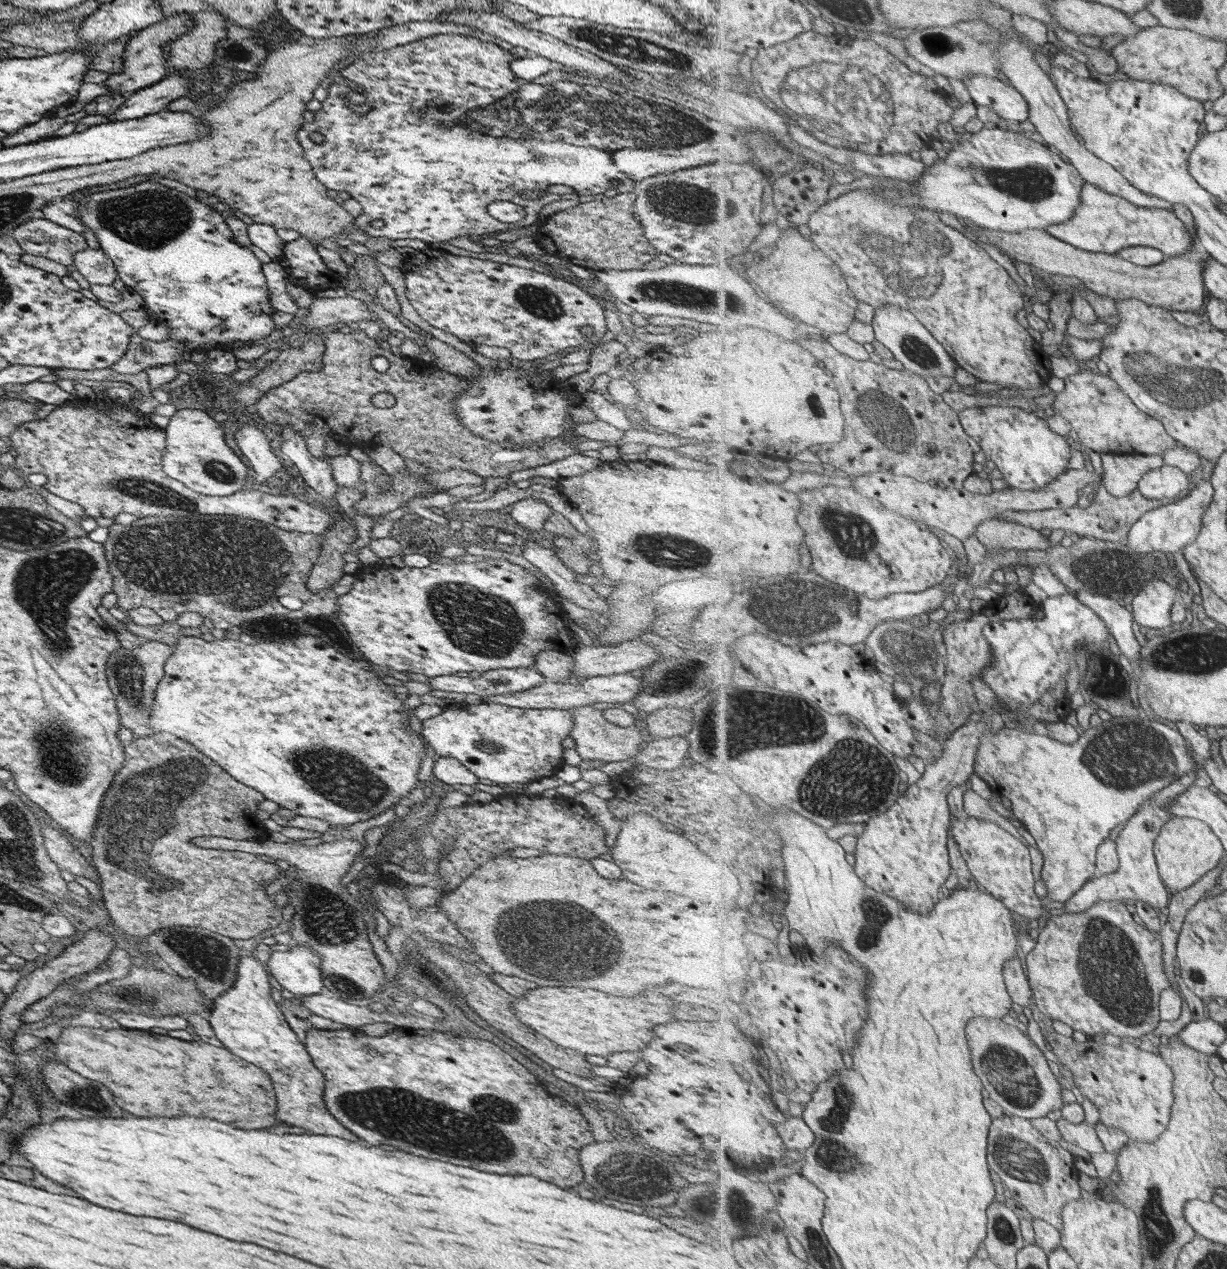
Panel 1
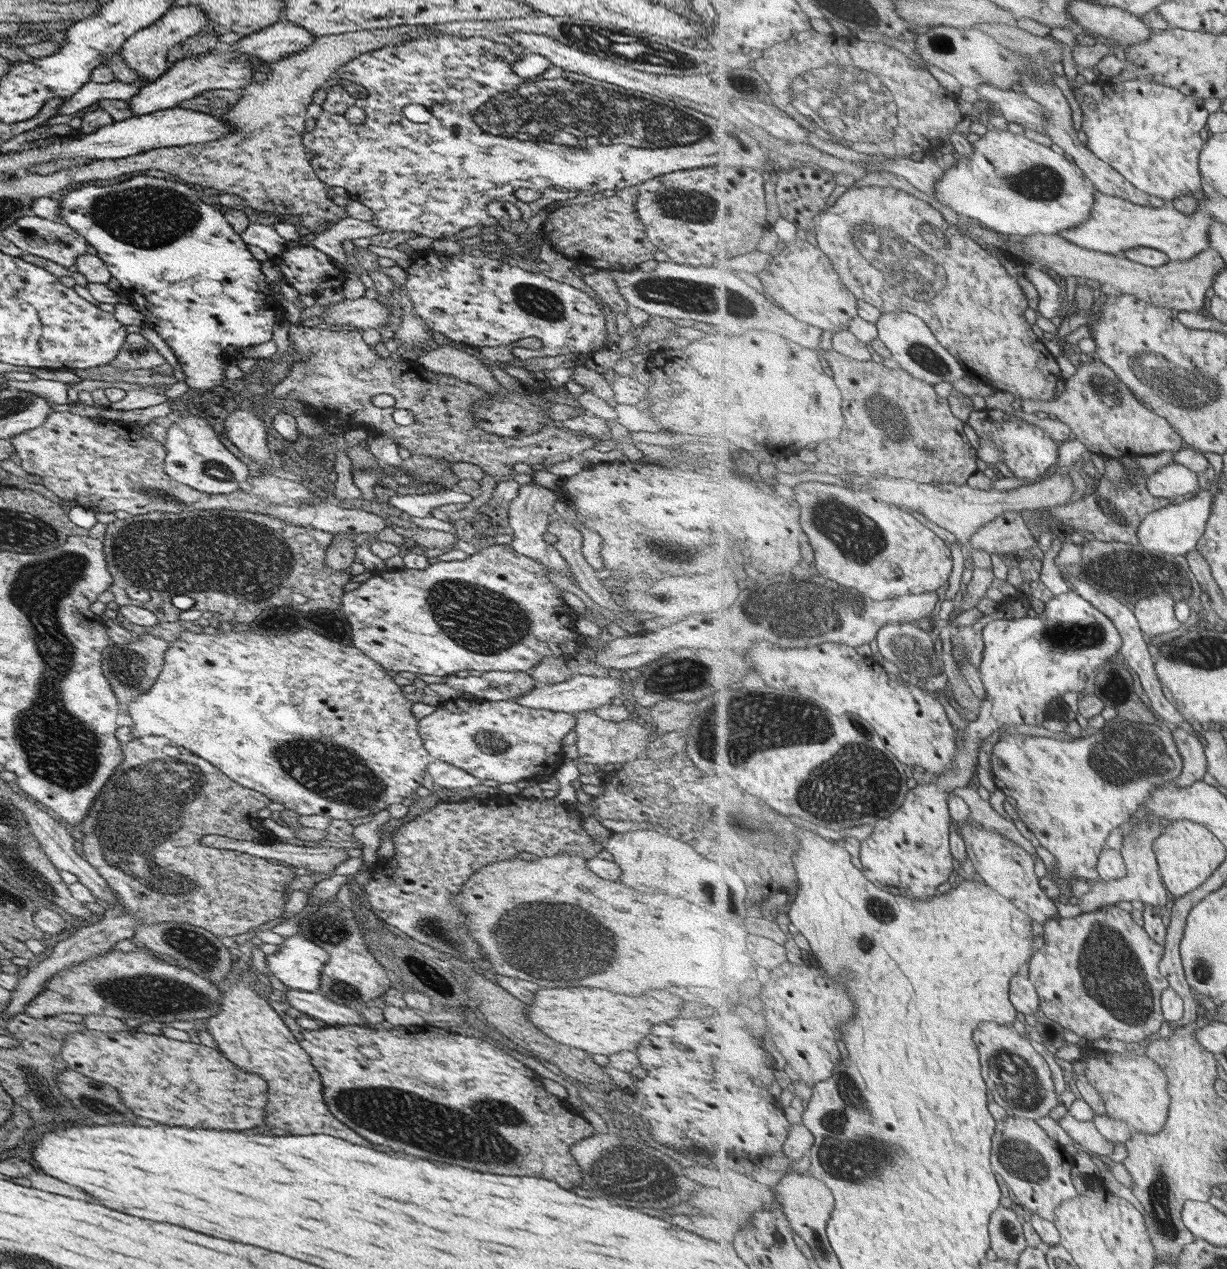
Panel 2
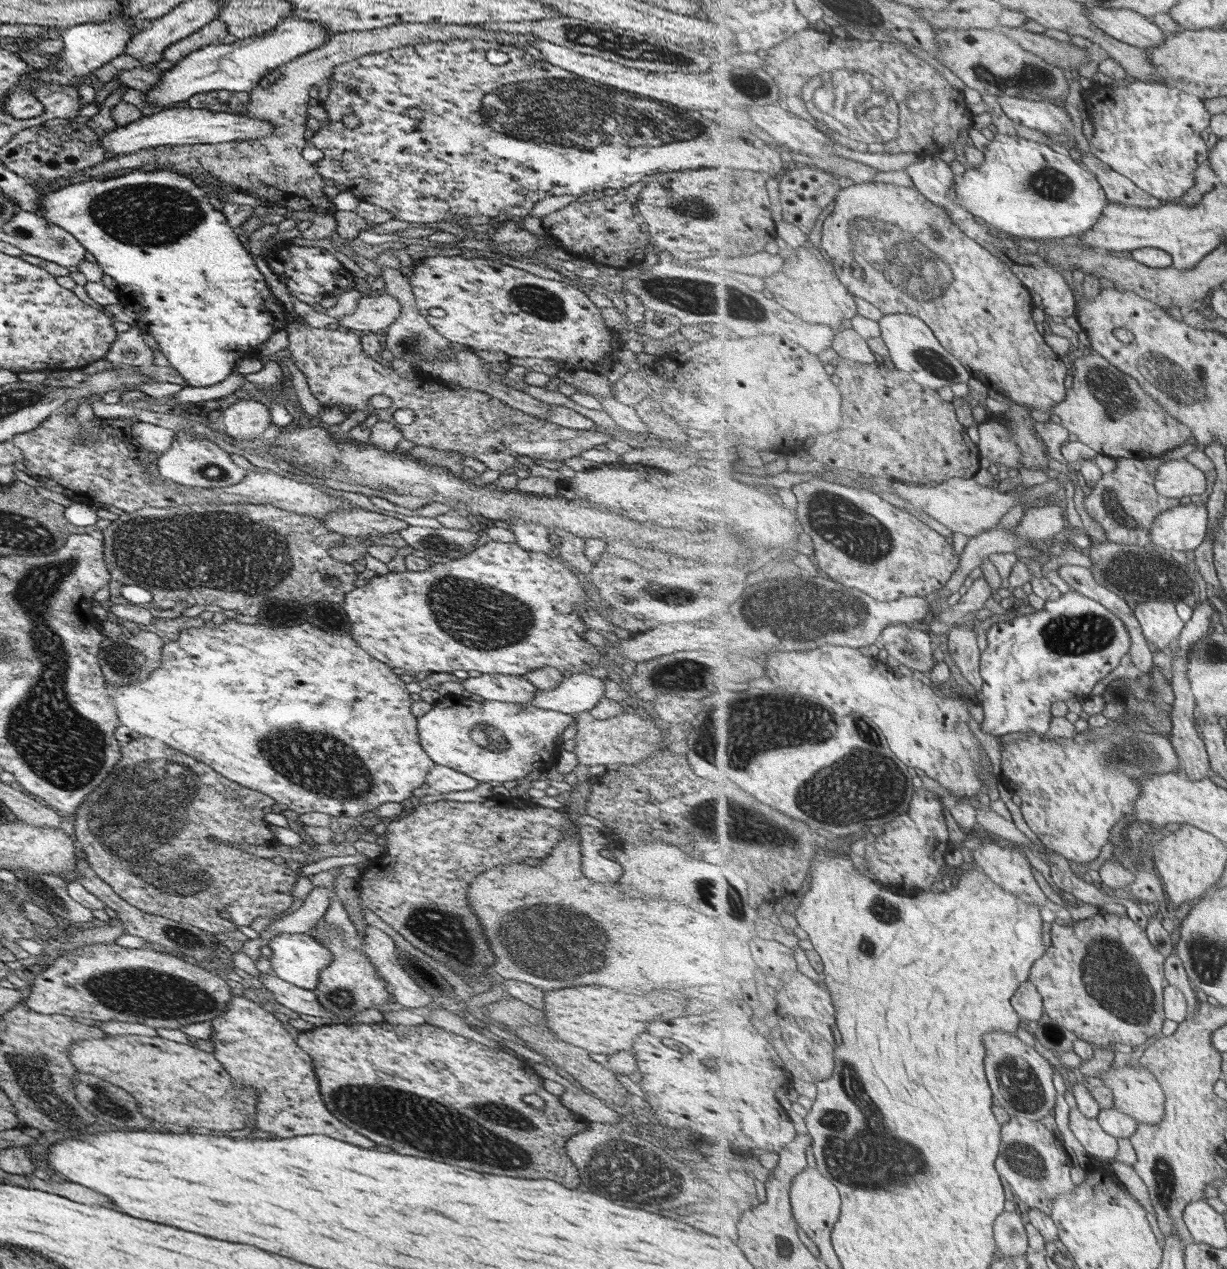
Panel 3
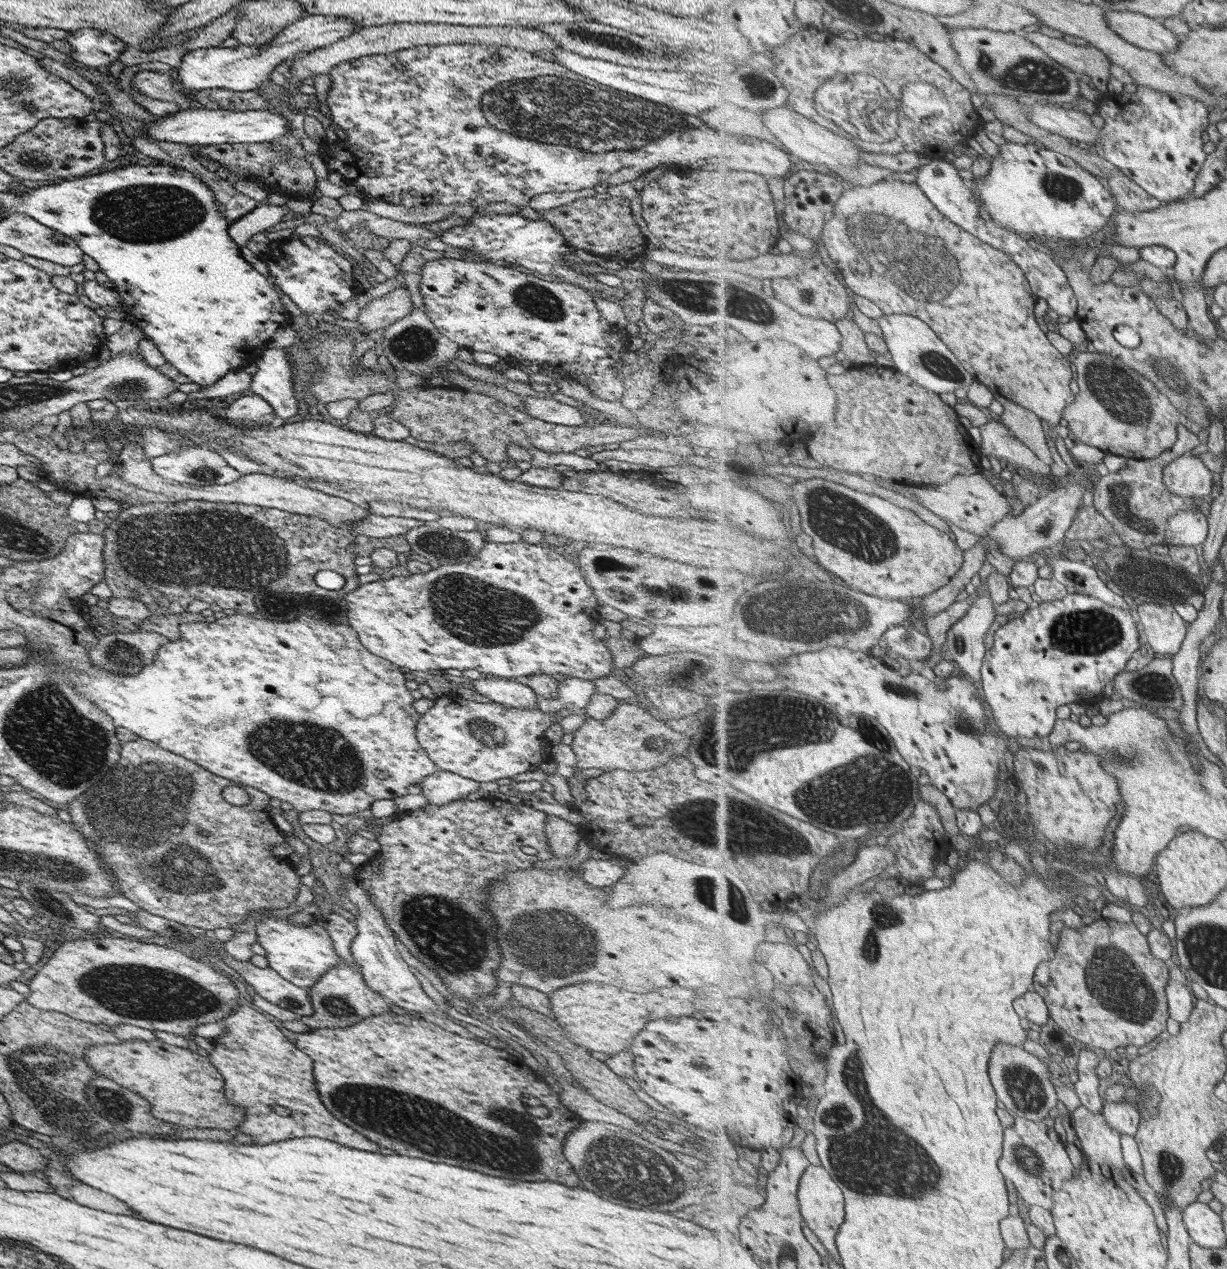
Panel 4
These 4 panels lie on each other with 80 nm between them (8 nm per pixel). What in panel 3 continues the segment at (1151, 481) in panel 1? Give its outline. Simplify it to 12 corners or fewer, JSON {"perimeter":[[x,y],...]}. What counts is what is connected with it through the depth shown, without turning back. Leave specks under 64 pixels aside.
{"perimeter":[[1187,459],[1158,468],[1155,490],[1171,500],[1207,490],[1207,476]]}

